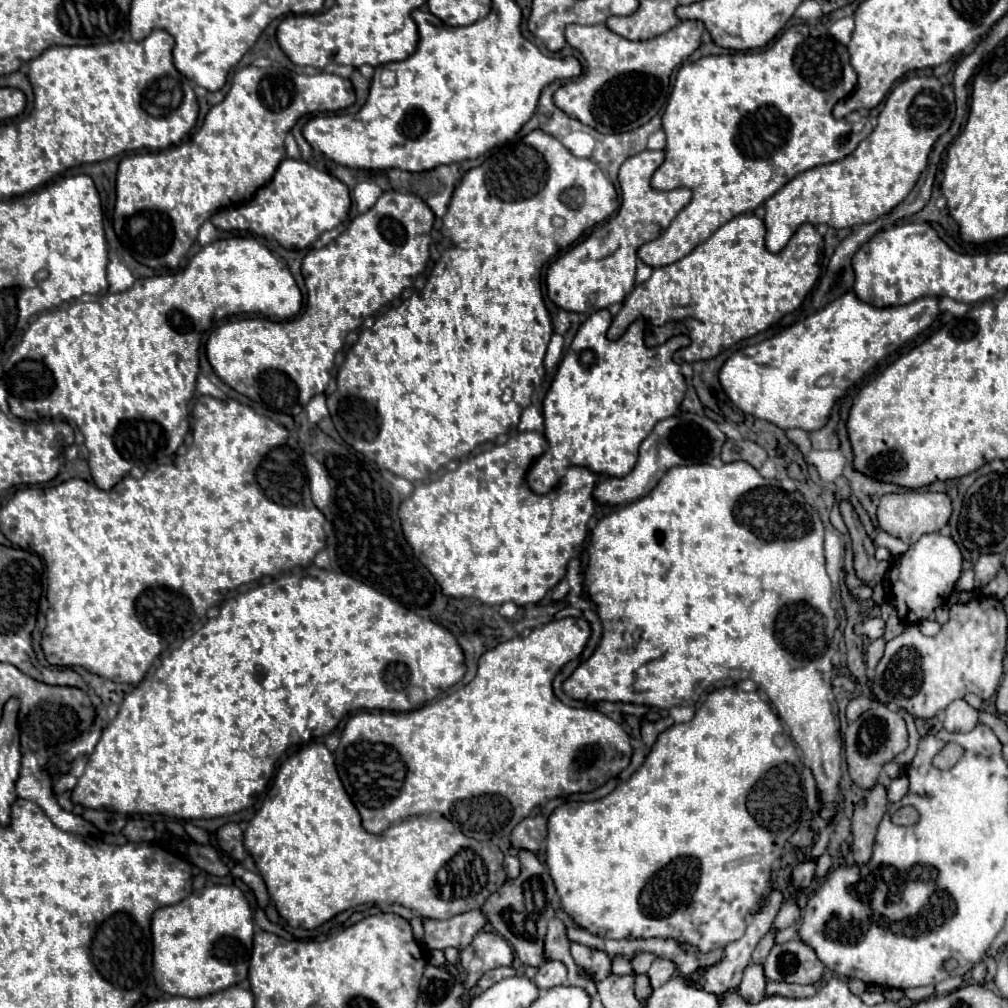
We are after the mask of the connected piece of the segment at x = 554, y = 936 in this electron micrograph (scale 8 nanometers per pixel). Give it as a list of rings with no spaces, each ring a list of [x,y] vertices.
[[[558,917],[550,919],[548,921],[548,935],[546,935],[546,945],[544,945],[544,955],[548,959],[558,959],[562,961],[566,967],[568,967],[568,981],[570,985],[580,985],[588,991],[590,997],[596,995],[596,983],[594,981],[588,981],[588,979],[582,979],[578,975],[578,967],[576,963],[572,961],[572,955],[570,955],[570,947],[568,947],[568,933],[566,933],[566,925],[564,921],[560,921]]]

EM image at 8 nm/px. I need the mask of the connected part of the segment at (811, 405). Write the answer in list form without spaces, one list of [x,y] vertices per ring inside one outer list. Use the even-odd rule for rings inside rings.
[[[846,293],[844,297],[840,297],[840,301],[832,301],[828,309],[822,309],[820,313],[806,317],[804,321],[782,331],[780,335],[734,353],[720,369],[720,383],[730,401],[744,413],[750,413],[758,419],[766,419],[778,425],[780,429],[798,427],[804,431],[816,431],[828,423],[830,411],[834,409],[836,401],[846,393],[848,387],[862,379],[864,373],[872,369],[880,359],[898,351],[906,341],[928,329],[936,317],[938,317],[936,297],[922,297],[908,305],[880,309],[860,301],[854,293]]]

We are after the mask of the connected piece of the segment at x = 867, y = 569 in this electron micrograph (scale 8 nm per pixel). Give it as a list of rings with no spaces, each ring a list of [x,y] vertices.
[[[842,499],[840,501],[840,515],[850,531],[850,537],[852,537],[852,549],[854,549],[854,569],[856,569],[856,575],[860,579],[864,579],[866,585],[874,587],[878,583],[882,583],[886,571],[890,569],[890,561],[878,561],[874,557],[874,551],[876,551],[876,545],[874,541],[868,537],[862,521],[858,519],[858,513],[854,511],[852,503]]]

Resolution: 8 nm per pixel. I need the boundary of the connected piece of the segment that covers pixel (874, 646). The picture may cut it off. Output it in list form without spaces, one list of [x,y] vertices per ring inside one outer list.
[[[872,641],[870,647],[868,647],[868,653],[866,653],[866,665],[868,665],[870,669],[874,669],[874,667],[878,665],[878,661],[882,659],[882,655],[884,655],[884,643]]]

